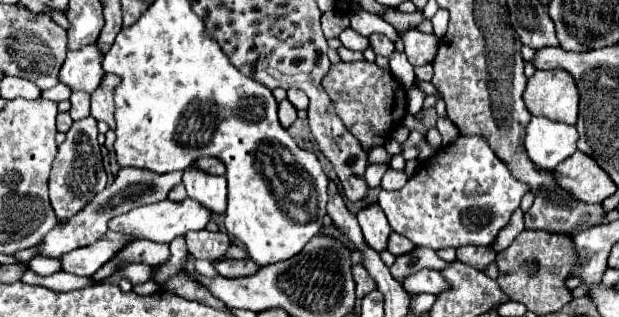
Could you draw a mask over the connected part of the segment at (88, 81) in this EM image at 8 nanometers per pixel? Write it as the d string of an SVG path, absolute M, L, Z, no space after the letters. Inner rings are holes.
M88 45L78 51L68 51L68 57L60 71L60 81L72 91L96 91L102 77L102 51L98 45Z

